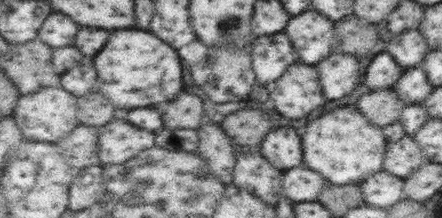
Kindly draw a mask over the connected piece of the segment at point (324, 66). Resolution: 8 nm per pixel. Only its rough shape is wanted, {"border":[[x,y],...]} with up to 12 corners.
{"border":[[358,59],[320,61],[322,91],[330,101],[350,95],[362,77]]}

